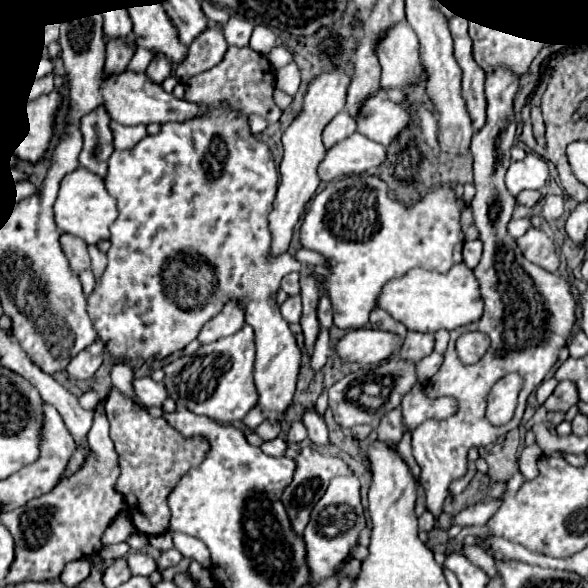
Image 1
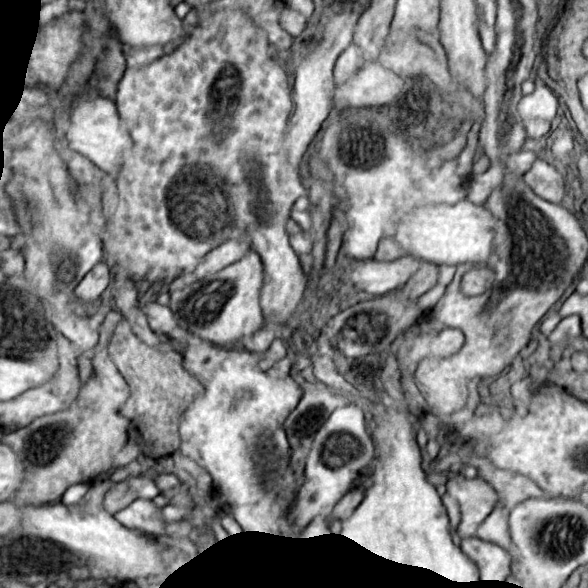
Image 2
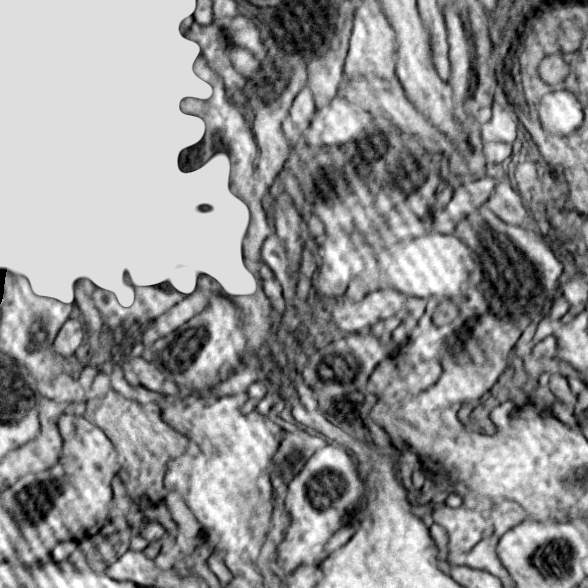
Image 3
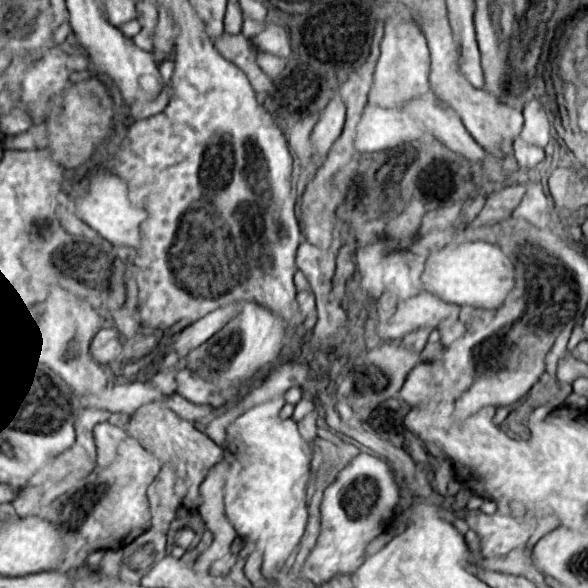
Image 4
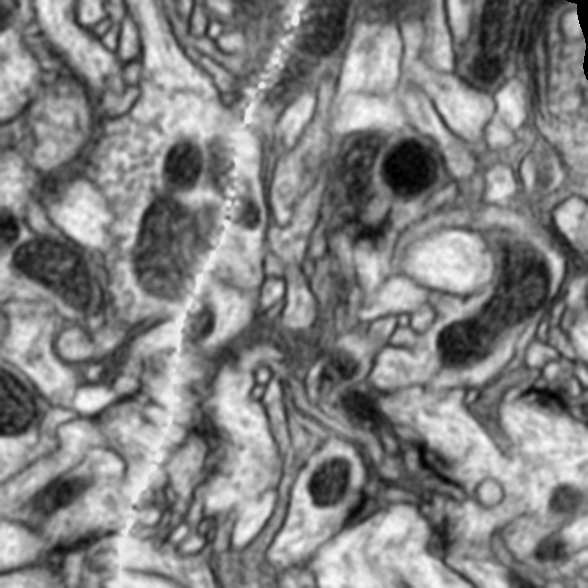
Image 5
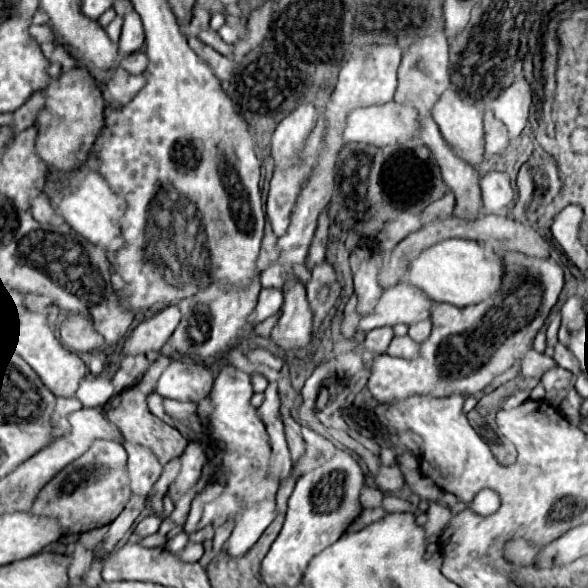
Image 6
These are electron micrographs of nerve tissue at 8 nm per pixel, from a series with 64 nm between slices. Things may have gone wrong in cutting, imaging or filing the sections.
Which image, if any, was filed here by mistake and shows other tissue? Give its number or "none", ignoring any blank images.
none

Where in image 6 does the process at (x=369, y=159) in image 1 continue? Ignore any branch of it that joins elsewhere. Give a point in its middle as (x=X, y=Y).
(x=385, y=125)

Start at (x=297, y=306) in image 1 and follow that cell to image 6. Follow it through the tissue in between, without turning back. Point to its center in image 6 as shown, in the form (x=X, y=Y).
(x=270, y=303)

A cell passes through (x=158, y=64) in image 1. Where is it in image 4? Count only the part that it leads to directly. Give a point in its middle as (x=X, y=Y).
(x=147, y=15)

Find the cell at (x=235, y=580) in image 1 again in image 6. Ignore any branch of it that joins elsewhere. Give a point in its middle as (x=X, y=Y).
(x=239, y=444)

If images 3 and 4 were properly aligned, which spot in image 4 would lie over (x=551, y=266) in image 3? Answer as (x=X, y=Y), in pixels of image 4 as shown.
(x=584, y=271)

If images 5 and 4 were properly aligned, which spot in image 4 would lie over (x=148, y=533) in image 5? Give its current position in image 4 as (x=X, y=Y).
(x=182, y=552)

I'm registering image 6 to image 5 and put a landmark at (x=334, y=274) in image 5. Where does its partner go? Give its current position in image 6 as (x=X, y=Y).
(x=331, y=284)

